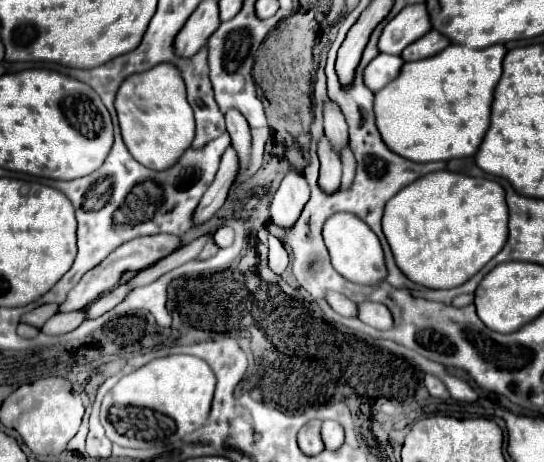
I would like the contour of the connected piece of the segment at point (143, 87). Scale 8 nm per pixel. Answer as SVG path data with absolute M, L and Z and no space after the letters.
M172 63L130 75L118 89L116 111L128 151L148 169L164 171L172 167L194 139L194 115L186 101L186 83Z

